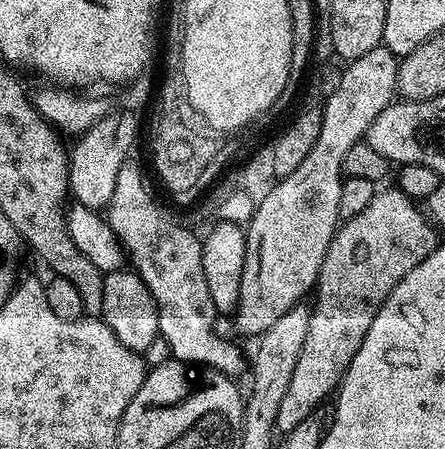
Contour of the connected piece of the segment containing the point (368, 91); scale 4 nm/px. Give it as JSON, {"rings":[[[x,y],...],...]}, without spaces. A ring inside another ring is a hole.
{"rings":[[[384,44],[374,47],[374,51],[366,51],[366,55],[358,55],[358,59],[347,62],[343,66],[341,83],[338,89],[323,102],[322,131],[318,131],[318,139],[314,147],[310,147],[310,155],[302,159],[302,164],[294,167],[290,175],[279,178],[273,190],[262,197],[255,206],[255,211],[246,225],[247,239],[246,259],[242,275],[242,287],[239,288],[239,307],[236,308],[234,320],[240,332],[258,337],[274,325],[304,295],[313,290],[320,275],[322,261],[326,251],[339,228],[341,215],[338,211],[339,196],[342,195],[342,174],[346,151],[350,147],[361,144],[365,140],[368,128],[382,115],[387,105],[393,104],[397,96],[396,70],[398,58]]]}

